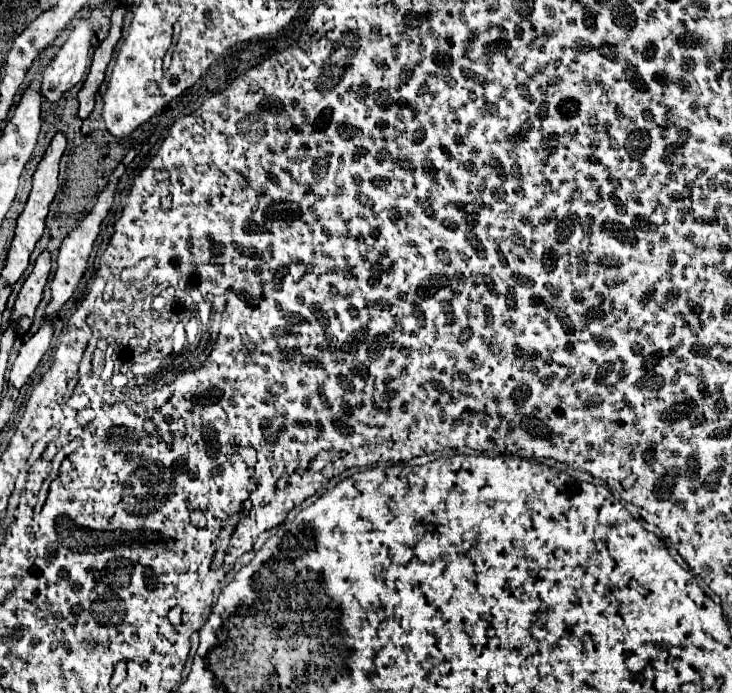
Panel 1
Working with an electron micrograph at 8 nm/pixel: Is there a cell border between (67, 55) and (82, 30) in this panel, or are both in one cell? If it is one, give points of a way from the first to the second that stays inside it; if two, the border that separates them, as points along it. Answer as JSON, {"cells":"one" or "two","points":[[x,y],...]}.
{"cells":"one","points":[[71,43]]}

